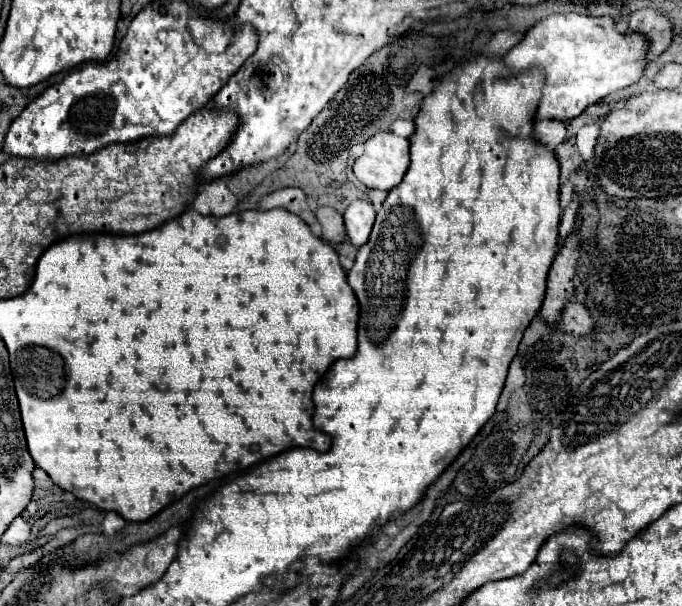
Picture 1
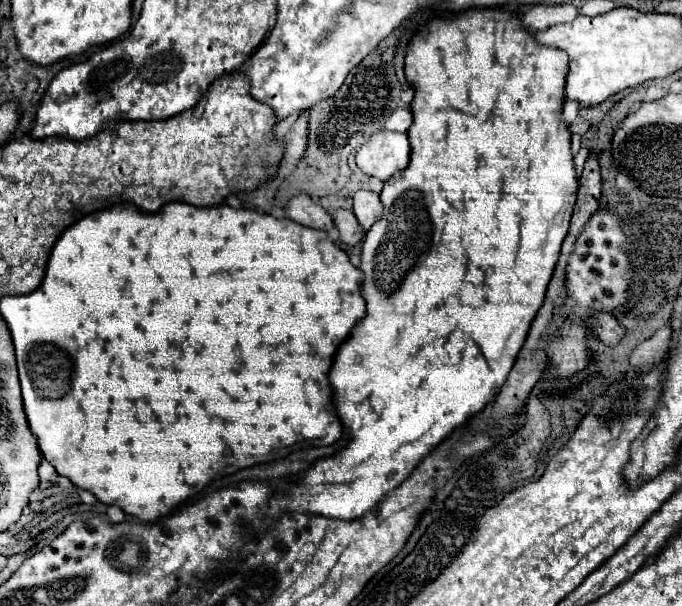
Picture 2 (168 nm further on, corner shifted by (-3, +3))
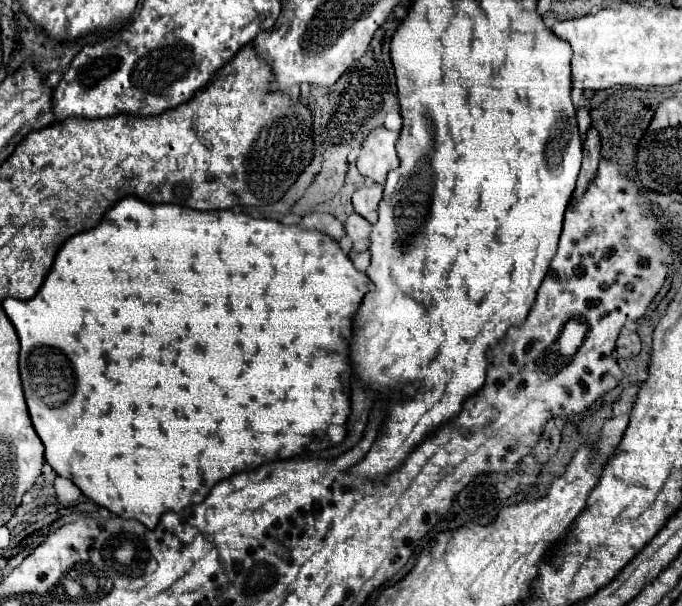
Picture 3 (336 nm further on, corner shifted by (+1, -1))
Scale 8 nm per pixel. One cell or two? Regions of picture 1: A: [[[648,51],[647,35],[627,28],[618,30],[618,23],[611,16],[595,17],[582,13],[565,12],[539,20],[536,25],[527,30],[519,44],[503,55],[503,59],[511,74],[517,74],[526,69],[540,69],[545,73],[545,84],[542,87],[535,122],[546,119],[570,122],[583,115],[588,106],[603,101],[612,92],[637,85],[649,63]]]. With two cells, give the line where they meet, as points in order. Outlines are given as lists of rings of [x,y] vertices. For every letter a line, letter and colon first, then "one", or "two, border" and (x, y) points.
A: one

